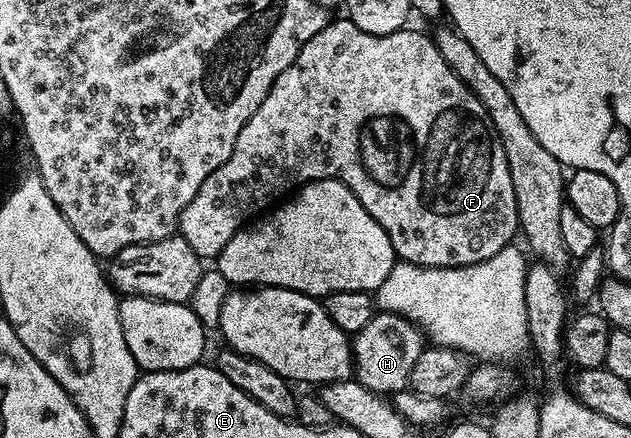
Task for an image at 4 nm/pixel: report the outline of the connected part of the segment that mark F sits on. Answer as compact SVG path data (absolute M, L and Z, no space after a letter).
M330 20L329 25L323 27L319 35L315 35L315 39L311 39L302 47L295 63L287 67L287 71L283 71L279 79L275 79L263 103L259 103L259 107L251 115L243 131L239 131L227 163L223 163L223 167L207 175L207 179L203 179L203 187L195 191L195 199L191 199L187 207L183 207L179 222L180 236L184 237L187 243L191 243L191 251L195 251L195 255L199 255L202 259L216 259L223 251L223 247L231 243L233 236L246 223L264 214L270 206L280 202L286 195L292 194L298 187L328 177L337 178L353 192L355 199L363 203L371 219L375 219L375 223L379 223L387 232L388 238L391 239L391 247L396 251L398 258L413 265L448 269L478 265L483 263L483 259L491 259L491 255L503 251L505 246L514 240L513 236L516 238L519 233L515 187L511 183L511 171L507 167L507 155L503 151L503 143L491 123L489 112L466 87L463 79L459 79L459 75L455 75L455 71L447 67L443 55L439 55L439 47L432 36L428 32L416 33L412 27L400 29L391 35L371 35L367 31L359 31L359 27L355 27L355 23L351 20Z

